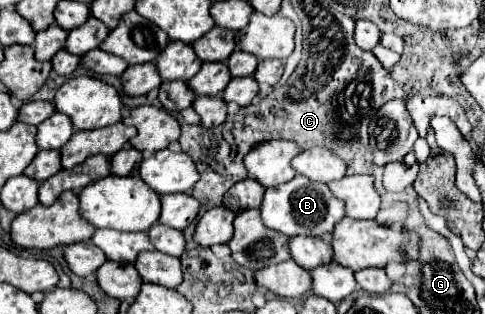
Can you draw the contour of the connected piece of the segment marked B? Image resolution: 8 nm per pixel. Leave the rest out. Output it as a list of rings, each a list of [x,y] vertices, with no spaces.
[[[299,175],[281,187],[271,187],[265,191],[261,217],[265,227],[279,231],[287,237],[325,237],[331,235],[335,225],[345,217],[345,203],[341,203],[341,199],[337,199],[325,183],[315,183],[309,177]]]

